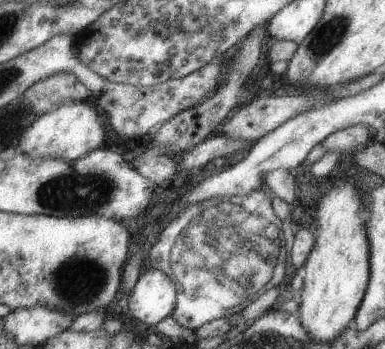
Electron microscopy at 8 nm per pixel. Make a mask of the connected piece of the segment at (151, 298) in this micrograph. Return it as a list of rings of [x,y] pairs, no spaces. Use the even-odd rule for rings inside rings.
[[[148,269],[134,286],[129,296],[129,310],[132,319],[147,326],[160,322],[173,314],[177,305],[178,290],[173,280],[162,270]]]

